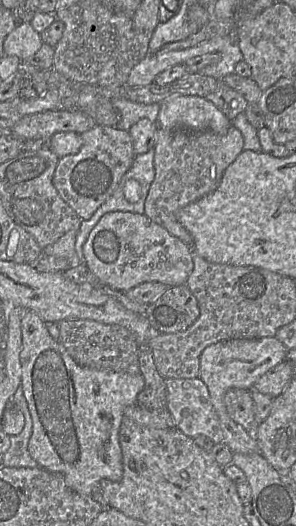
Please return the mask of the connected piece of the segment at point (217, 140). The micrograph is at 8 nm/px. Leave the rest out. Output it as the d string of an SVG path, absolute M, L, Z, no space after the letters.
M234 125L225 135L159 127L154 146L155 176L145 200L144 214L185 245L192 247L193 238L179 220L180 211L218 188L224 172L244 150L243 146L243 136Z

